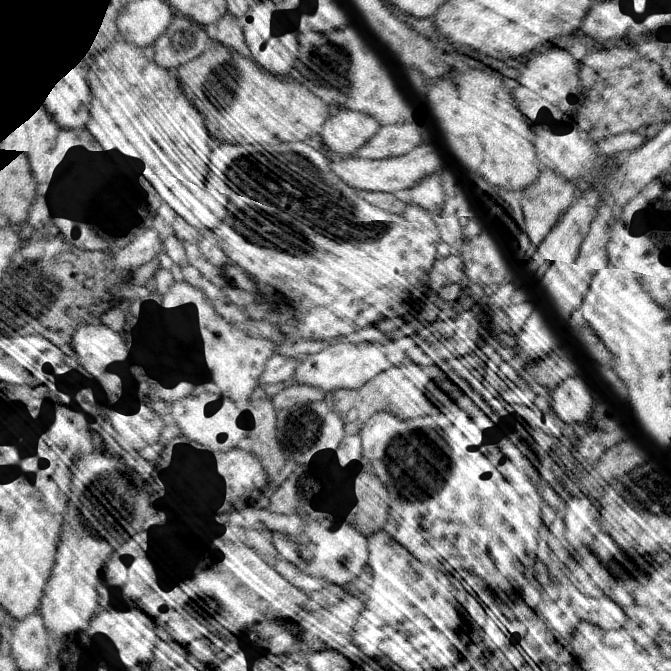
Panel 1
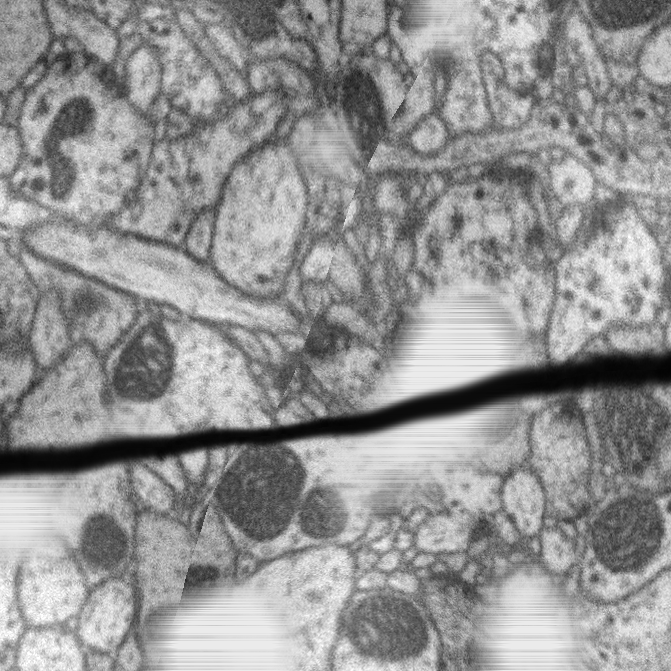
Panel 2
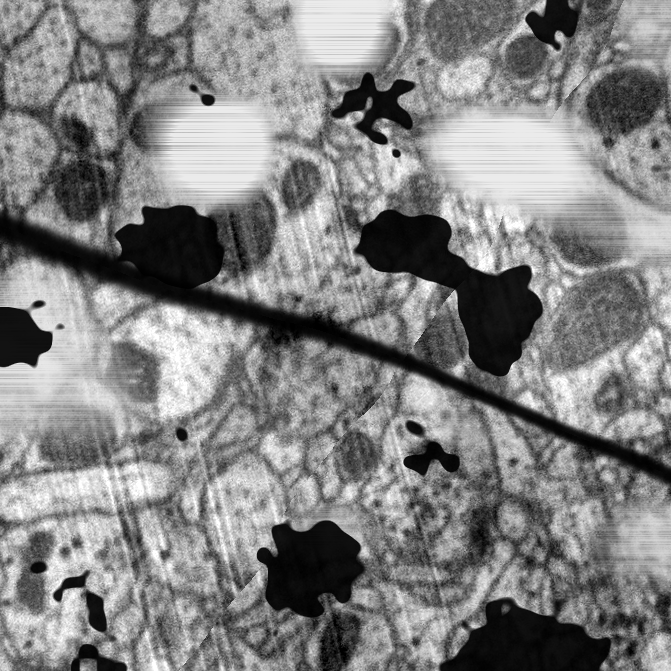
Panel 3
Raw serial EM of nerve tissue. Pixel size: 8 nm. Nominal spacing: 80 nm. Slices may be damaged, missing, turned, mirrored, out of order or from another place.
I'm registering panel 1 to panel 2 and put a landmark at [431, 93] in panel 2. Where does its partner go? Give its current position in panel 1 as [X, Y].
[610, 536]

